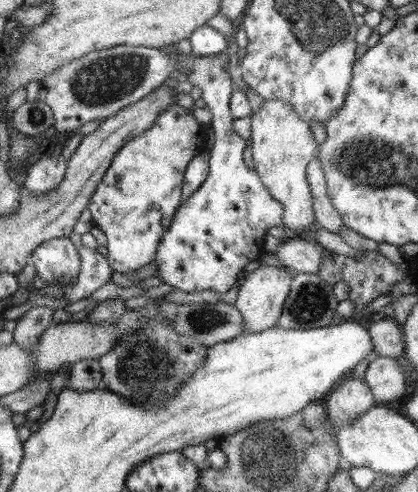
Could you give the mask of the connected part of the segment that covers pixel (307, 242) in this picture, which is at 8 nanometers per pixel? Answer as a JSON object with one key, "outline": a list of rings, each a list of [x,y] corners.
{"outline":[[[310,237],[285,239],[274,251],[274,255],[287,270],[295,269],[298,273],[314,274],[318,273],[322,259],[330,253],[331,251]]]}

